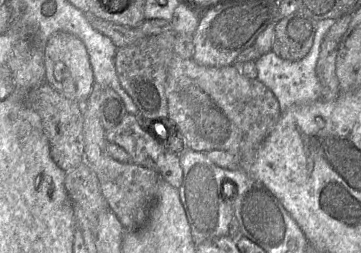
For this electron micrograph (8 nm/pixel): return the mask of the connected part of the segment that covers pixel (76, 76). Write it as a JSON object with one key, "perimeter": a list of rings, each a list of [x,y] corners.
{"perimeter":[[[56,32],[42,46],[45,80],[68,99],[84,103],[91,94],[94,77],[84,43],[68,32]]]}

